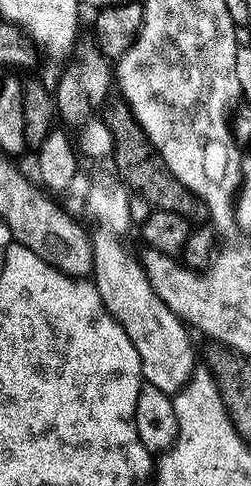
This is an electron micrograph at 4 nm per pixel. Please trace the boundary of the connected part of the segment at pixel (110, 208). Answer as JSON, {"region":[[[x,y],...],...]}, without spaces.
{"region":[[[102,181],[92,186],[90,194],[84,197],[85,208],[91,209],[98,220],[90,238],[90,246],[94,248],[92,284],[107,313],[124,327],[128,339],[132,339],[132,347],[136,347],[140,355],[143,382],[173,395],[180,392],[196,372],[191,334],[181,319],[168,311],[164,299],[152,291],[152,283],[148,283],[148,275],[144,275],[139,254],[133,253],[122,242],[130,233],[131,194],[125,184],[114,181]]]}

